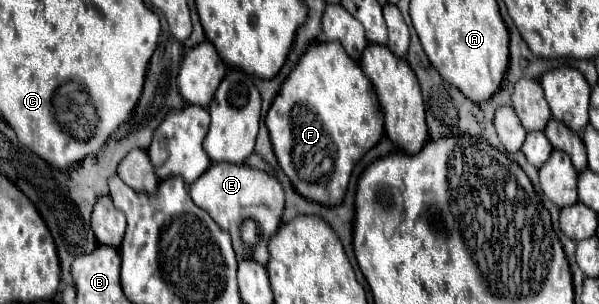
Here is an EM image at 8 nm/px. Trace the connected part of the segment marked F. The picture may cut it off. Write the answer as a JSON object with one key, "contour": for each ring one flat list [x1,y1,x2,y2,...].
{"contour":[[322,41,320,45,308,45,308,49,304,49,266,115,266,127,270,131,278,163,292,181,294,189,310,201,338,205,348,189,352,167,382,137,384,117,376,109,376,97,374,91,370,91,370,79,362,73,360,65,352,61,348,53,344,53,344,47,336,45,336,41]]}

